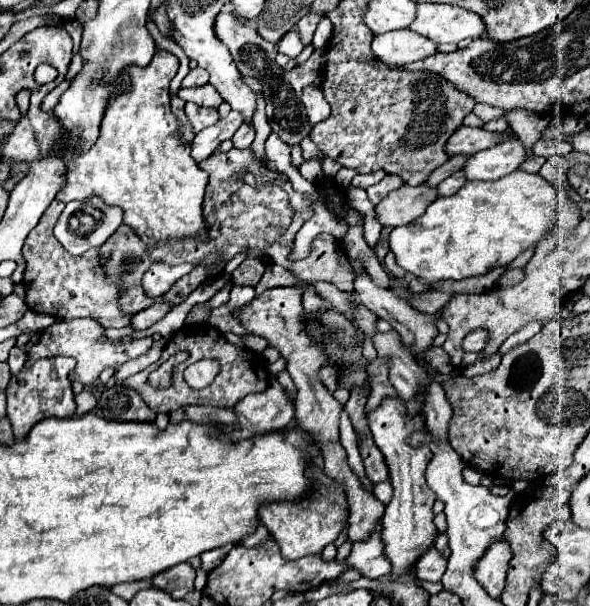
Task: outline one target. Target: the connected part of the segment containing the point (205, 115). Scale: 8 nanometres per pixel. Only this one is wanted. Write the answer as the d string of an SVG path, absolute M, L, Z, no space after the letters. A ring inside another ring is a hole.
M192 102L186 104L186 116L188 116L188 120L196 132L218 122L218 110L216 108L204 108L204 106L198 106Z

